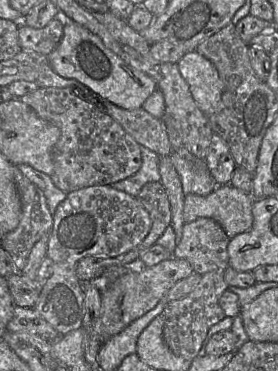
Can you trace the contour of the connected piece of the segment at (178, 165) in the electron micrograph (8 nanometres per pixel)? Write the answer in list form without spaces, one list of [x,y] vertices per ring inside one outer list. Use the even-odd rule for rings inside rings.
[[[173,152],[169,157],[180,175],[185,196],[188,194],[206,196],[218,186],[211,176],[205,160],[195,157],[194,161],[186,161]]]

